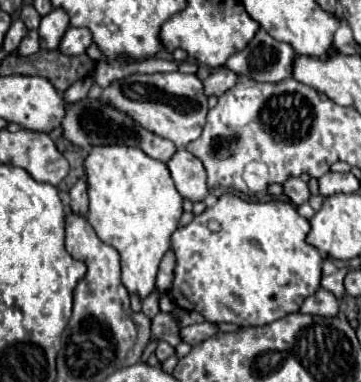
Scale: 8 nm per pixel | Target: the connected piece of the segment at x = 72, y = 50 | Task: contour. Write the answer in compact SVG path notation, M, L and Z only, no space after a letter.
M69 27L67 33L63 35L61 43L59 43L59 51L63 55L81 55L85 53L85 49L91 45L91 33L83 27Z

